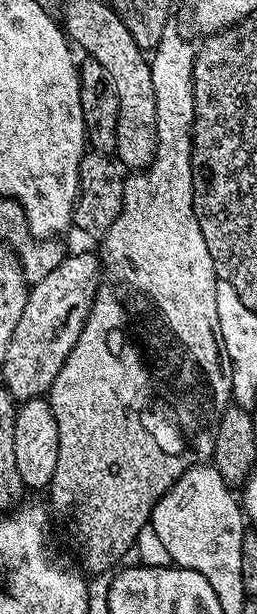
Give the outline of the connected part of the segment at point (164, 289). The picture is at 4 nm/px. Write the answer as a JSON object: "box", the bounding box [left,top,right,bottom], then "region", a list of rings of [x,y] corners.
{"box":[47,24,233,575],"region":[[[170,24],[163,32],[163,40],[159,40],[156,50],[152,51],[149,58],[149,67],[151,68],[151,84],[155,84],[155,112],[157,113],[157,155],[153,158],[153,162],[149,165],[148,170],[133,172],[126,177],[123,184],[123,208],[119,212],[119,216],[115,220],[115,224],[111,224],[111,228],[100,239],[101,250],[99,249],[99,257],[101,260],[101,268],[103,277],[100,286],[97,287],[97,298],[93,302],[93,307],[89,313],[89,318],[85,322],[83,332],[79,336],[79,340],[75,344],[75,348],[67,356],[67,360],[63,364],[63,368],[59,368],[59,376],[55,376],[55,380],[51,384],[47,395],[47,401],[51,404],[51,412],[55,412],[55,420],[59,424],[59,464],[55,464],[55,476],[51,479],[47,487],[47,494],[53,497],[53,502],[59,509],[65,510],[70,506],[73,509],[73,522],[77,525],[77,542],[81,545],[81,554],[85,557],[86,575],[89,574],[105,574],[108,575],[114,568],[122,565],[121,557],[128,552],[133,546],[133,541],[141,534],[141,529],[150,525],[153,517],[153,509],[155,504],[162,498],[179,479],[184,476],[192,466],[200,466],[208,463],[215,452],[215,436],[219,432],[219,420],[221,414],[231,405],[233,396],[233,367],[223,361],[223,347],[221,344],[221,329],[219,328],[219,307],[215,305],[215,288],[219,281],[215,272],[215,264],[211,260],[211,252],[207,252],[207,240],[203,240],[203,232],[199,228],[199,220],[195,216],[195,208],[193,207],[193,169],[191,168],[191,156],[193,155],[193,121],[195,120],[195,96],[193,95],[193,65],[197,59],[197,50],[192,46],[179,31],[176,25]]]}

